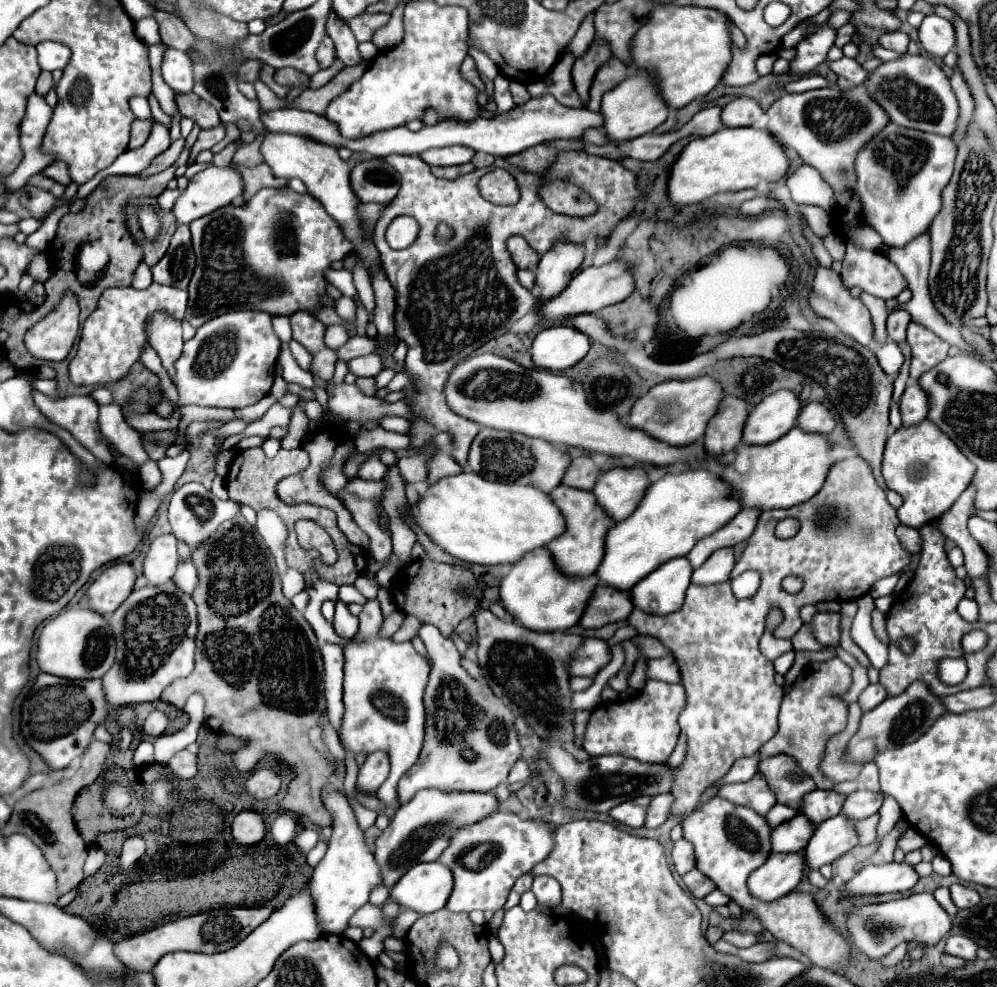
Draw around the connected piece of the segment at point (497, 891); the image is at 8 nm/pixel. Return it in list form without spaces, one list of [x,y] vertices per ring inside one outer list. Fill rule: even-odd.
[[[494,812],[478,824],[456,830],[450,846],[438,858],[454,874],[454,892],[448,898],[446,908],[452,912],[472,912],[490,910],[496,912],[504,908],[508,892],[514,882],[530,872],[540,860],[546,860],[554,848],[554,824],[544,820],[520,820],[512,812]],[[484,846],[492,846],[490,852],[494,860],[484,866]]]

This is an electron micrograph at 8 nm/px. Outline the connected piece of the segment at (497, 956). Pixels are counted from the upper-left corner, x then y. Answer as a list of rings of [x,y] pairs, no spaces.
[[[496,934],[488,936],[488,944],[490,944],[490,954],[494,962],[500,962],[504,958],[504,946],[500,944],[500,940],[496,938]]]

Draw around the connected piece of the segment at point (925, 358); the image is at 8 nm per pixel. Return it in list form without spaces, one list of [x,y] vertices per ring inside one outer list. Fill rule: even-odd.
[[[910,322],[908,326],[908,344],[912,348],[912,362],[910,362],[910,376],[918,380],[920,374],[934,368],[938,362],[942,362],[948,356],[950,344],[938,338],[928,328]]]

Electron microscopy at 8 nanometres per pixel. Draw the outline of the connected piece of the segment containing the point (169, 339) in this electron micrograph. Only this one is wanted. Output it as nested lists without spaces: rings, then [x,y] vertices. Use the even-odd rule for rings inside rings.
[[[156,312],[148,322],[150,346],[158,352],[164,370],[170,380],[174,380],[174,364],[182,356],[182,326],[178,320],[170,318],[166,312]]]

